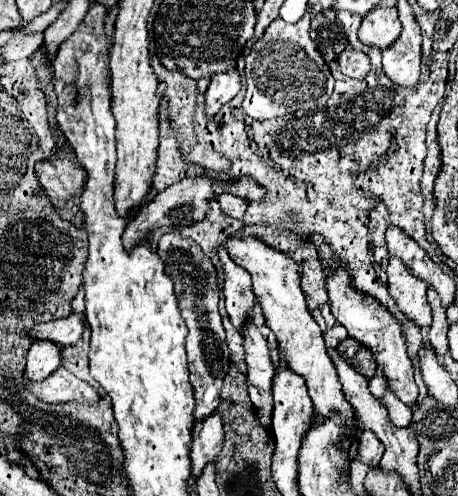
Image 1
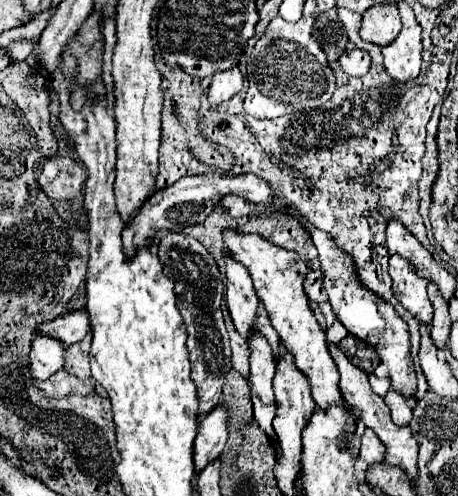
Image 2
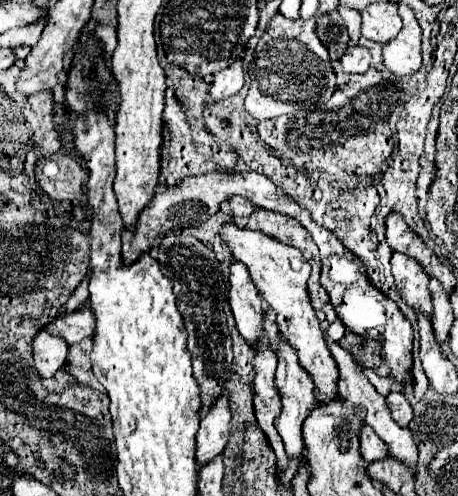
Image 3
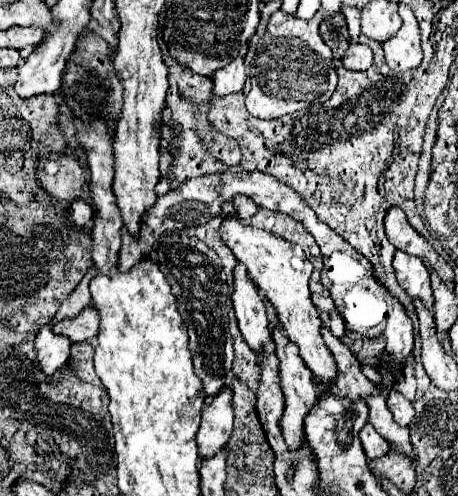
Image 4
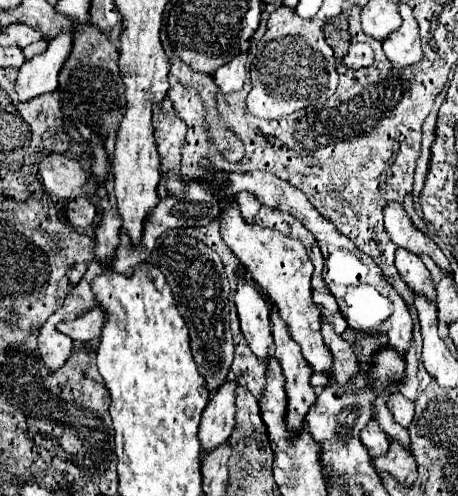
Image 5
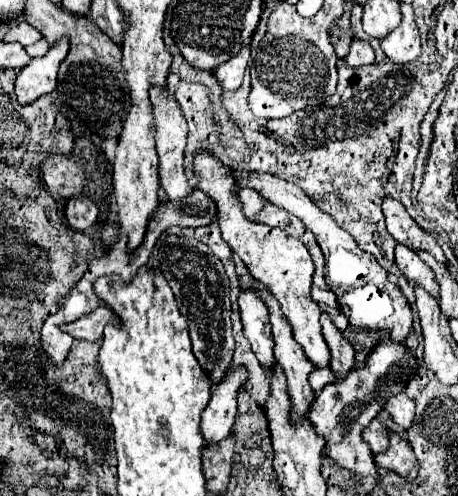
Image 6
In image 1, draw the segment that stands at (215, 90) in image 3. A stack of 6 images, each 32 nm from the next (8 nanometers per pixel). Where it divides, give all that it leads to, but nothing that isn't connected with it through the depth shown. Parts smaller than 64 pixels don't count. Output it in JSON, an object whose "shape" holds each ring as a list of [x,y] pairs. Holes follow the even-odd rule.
{"shape":[[[230,70],[230,72],[222,72],[222,74],[212,76],[212,82],[210,82],[208,90],[204,92],[204,102],[206,102],[204,116],[206,118],[216,116],[216,112],[220,112],[220,108],[226,102],[230,102],[238,92],[240,92],[238,70]]]}

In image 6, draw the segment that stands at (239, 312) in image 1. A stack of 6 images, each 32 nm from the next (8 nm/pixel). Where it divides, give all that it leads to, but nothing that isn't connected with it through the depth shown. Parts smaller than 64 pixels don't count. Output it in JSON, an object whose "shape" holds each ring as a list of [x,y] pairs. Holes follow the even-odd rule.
{"shape":[[[240,288],[238,308],[244,336],[248,338],[252,352],[256,354],[268,376],[268,372],[272,372],[272,366],[276,364],[268,308],[252,288]]]}

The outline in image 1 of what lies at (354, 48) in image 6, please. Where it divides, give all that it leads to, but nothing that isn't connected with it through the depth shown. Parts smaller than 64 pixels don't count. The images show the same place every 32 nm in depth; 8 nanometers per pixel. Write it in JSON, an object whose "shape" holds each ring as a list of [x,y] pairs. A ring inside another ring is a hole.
{"shape":[[[346,48],[340,56],[338,56],[338,68],[344,76],[354,78],[354,80],[362,80],[366,78],[368,70],[370,70],[370,60],[364,52]]]}

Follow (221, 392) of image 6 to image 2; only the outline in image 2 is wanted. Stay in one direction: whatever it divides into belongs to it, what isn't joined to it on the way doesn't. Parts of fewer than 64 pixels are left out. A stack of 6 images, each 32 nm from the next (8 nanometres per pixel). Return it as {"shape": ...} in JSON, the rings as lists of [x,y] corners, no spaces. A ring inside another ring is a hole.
{"shape":[[[222,406],[208,412],[208,416],[200,418],[200,428],[194,440],[194,466],[196,474],[212,460],[216,460],[226,444],[228,432],[226,432],[226,412]]]}

